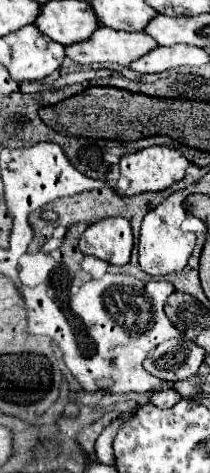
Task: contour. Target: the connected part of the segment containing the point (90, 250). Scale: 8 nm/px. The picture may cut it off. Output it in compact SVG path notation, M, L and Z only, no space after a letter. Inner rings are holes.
M108 216L86 228L80 238L82 254L96 256L114 266L124 266L132 252L132 226L122 216Z

